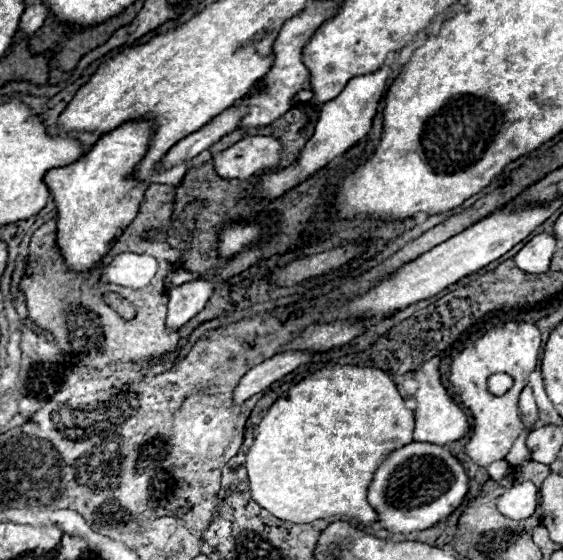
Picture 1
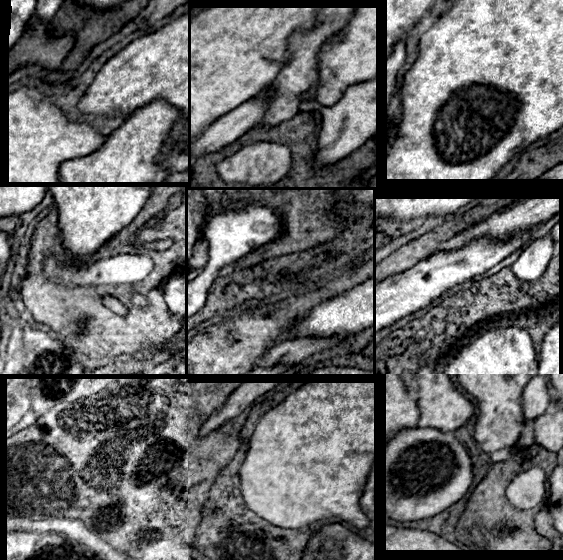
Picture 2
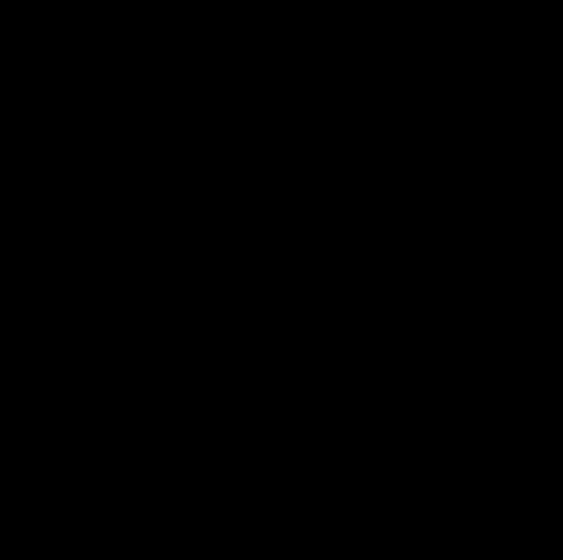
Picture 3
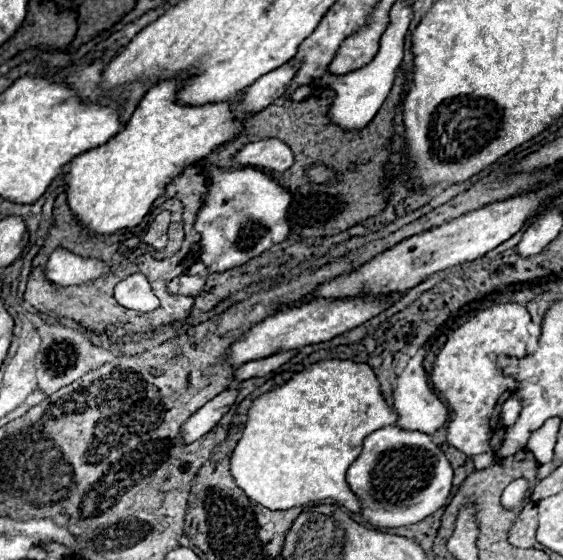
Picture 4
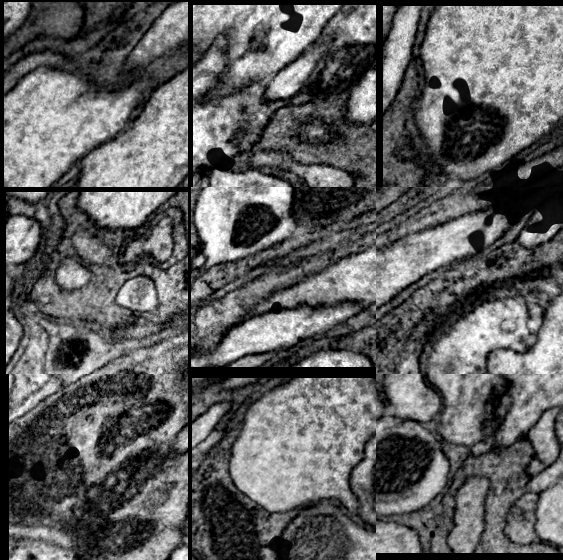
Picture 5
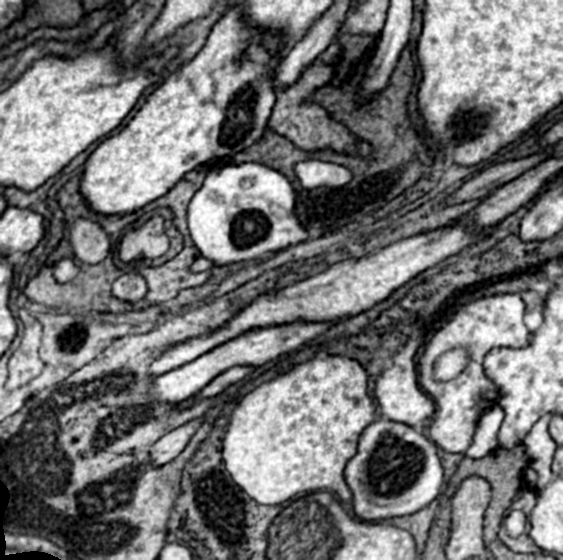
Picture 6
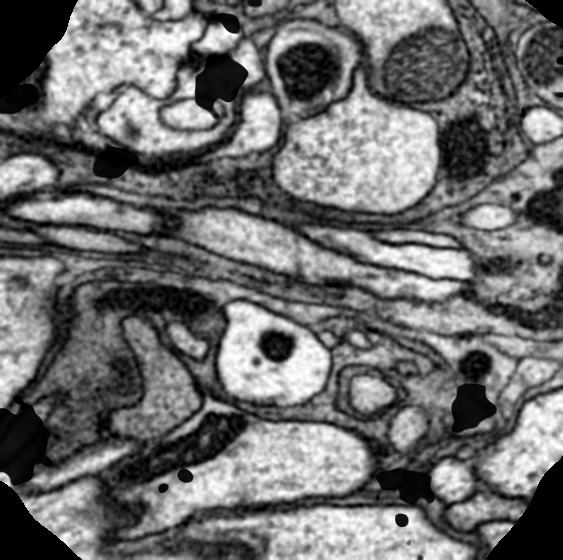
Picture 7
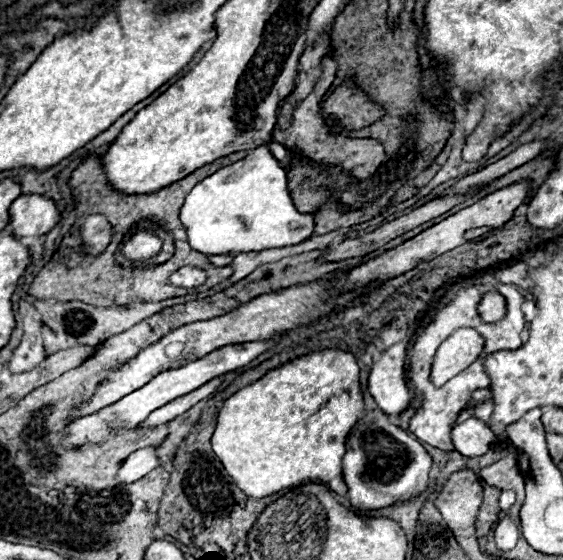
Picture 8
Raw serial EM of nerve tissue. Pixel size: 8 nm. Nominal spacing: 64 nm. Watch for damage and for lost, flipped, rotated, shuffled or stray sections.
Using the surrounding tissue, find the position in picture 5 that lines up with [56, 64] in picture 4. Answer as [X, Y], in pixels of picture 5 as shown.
[59, 66]

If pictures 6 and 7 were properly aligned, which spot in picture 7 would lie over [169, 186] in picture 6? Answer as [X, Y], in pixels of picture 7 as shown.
[314, 423]

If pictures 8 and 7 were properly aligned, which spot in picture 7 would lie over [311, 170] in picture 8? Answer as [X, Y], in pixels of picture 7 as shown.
[192, 350]

